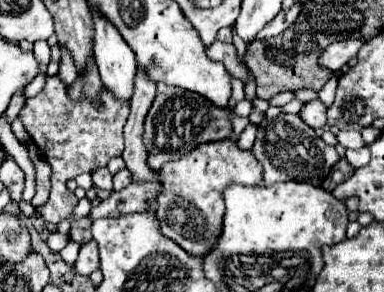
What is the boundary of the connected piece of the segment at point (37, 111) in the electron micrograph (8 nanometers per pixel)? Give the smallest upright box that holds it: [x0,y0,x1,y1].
[20,76,130,222]

